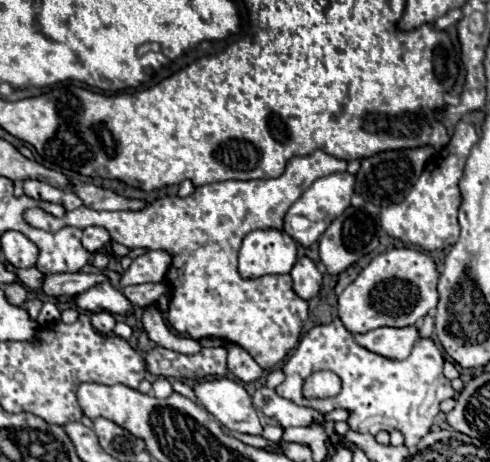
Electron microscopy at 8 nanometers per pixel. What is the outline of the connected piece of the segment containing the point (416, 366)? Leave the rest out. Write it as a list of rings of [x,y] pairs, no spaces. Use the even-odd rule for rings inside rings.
[[[336,318],[330,324],[314,326],[308,334],[302,336],[298,348],[282,366],[286,380],[276,388],[276,394],[292,400],[294,404],[316,408],[318,412],[330,412],[334,408],[344,408],[350,412],[348,426],[354,432],[376,436],[380,430],[392,432],[400,430],[406,446],[418,444],[418,440],[430,432],[436,414],[440,412],[440,402],[446,398],[454,398],[454,390],[450,380],[442,374],[444,358],[432,340],[418,340],[414,344],[412,354],[406,360],[388,360],[378,356],[352,338],[352,334],[342,326]],[[316,370],[332,370],[342,380],[342,392],[334,398],[314,400],[306,404],[302,396],[304,378],[308,378]]]

